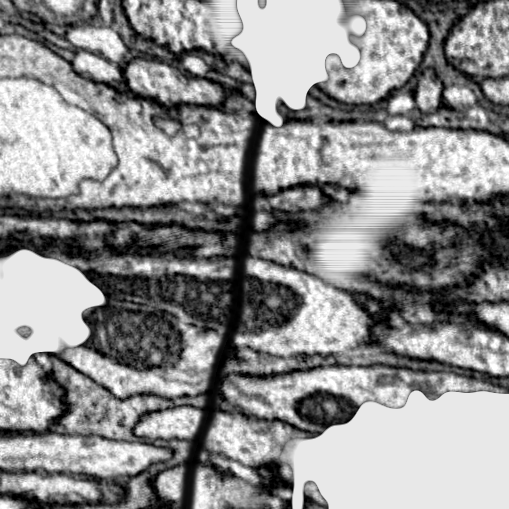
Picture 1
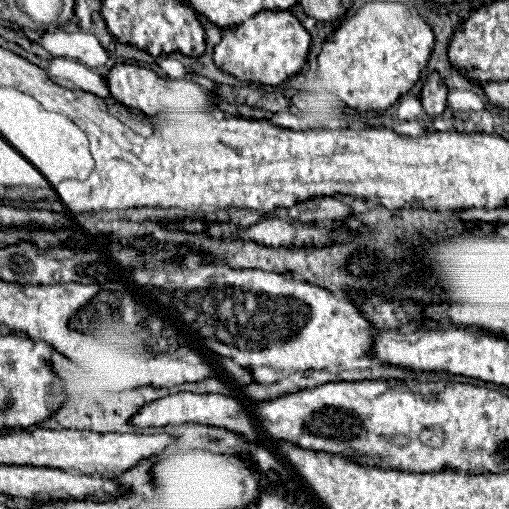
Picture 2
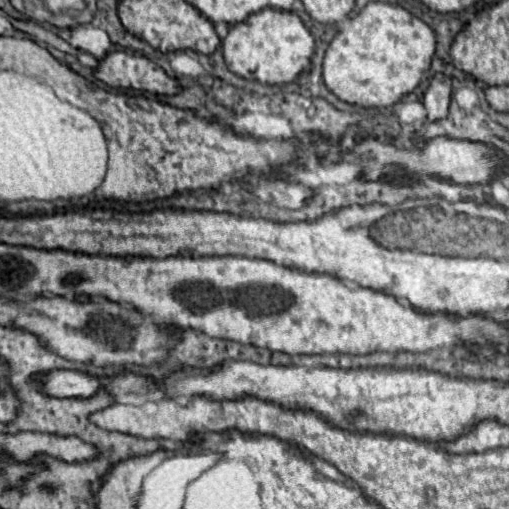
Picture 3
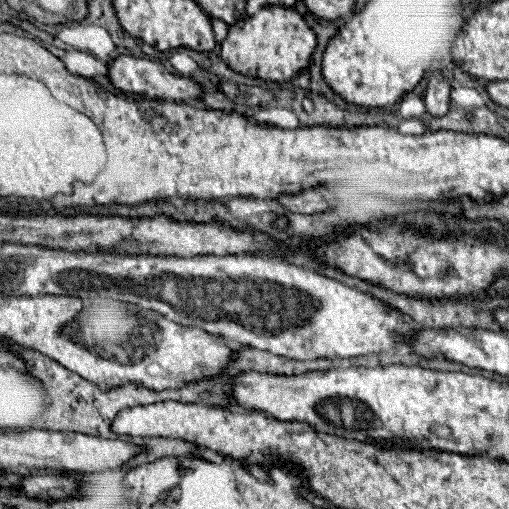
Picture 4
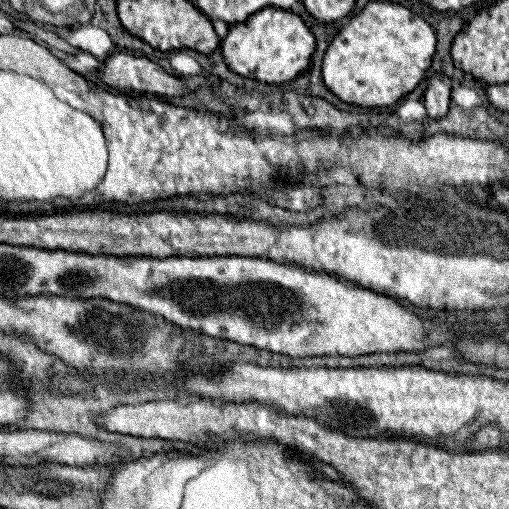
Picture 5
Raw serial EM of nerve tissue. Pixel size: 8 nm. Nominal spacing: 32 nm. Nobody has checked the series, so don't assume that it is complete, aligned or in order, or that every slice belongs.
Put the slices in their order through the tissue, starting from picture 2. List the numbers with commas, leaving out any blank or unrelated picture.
2, 1, 4, 5, 3

